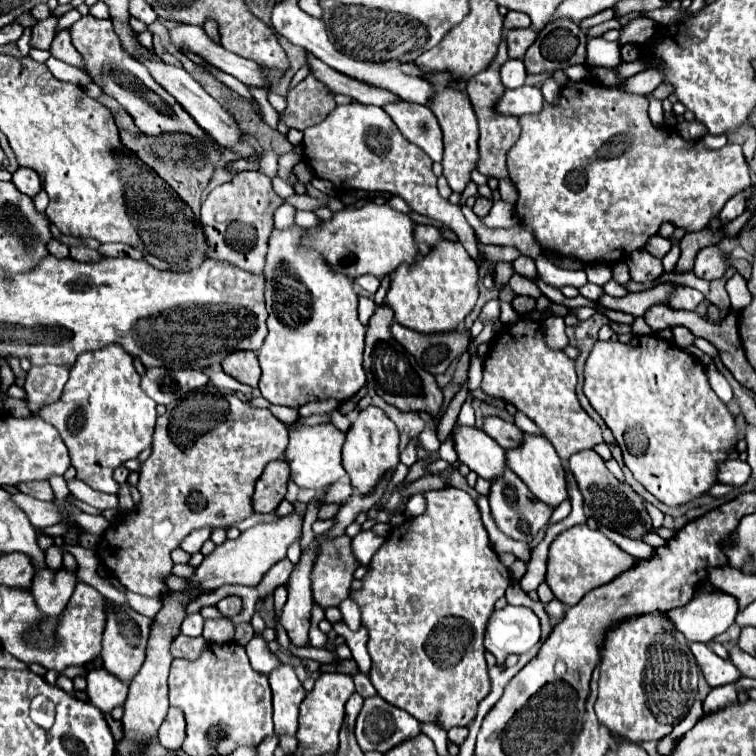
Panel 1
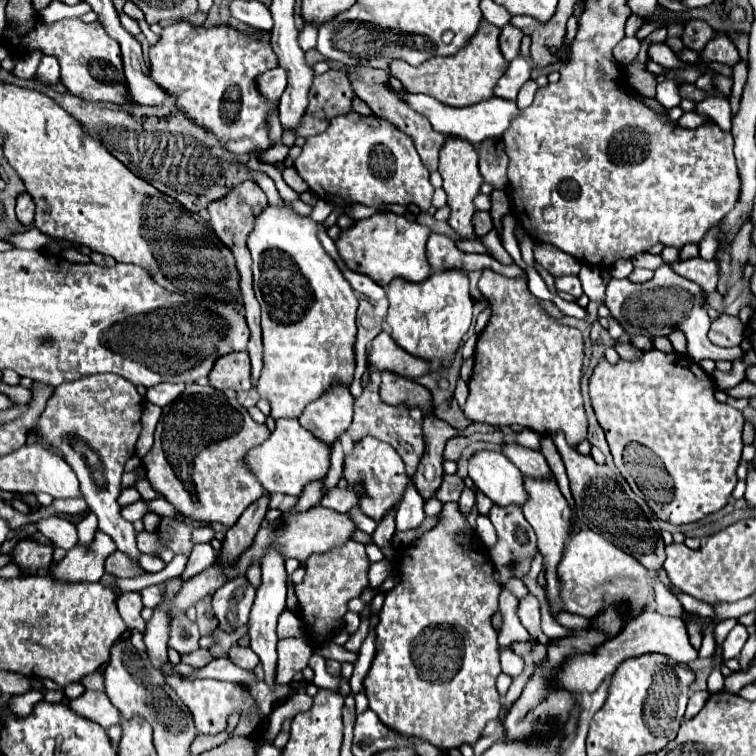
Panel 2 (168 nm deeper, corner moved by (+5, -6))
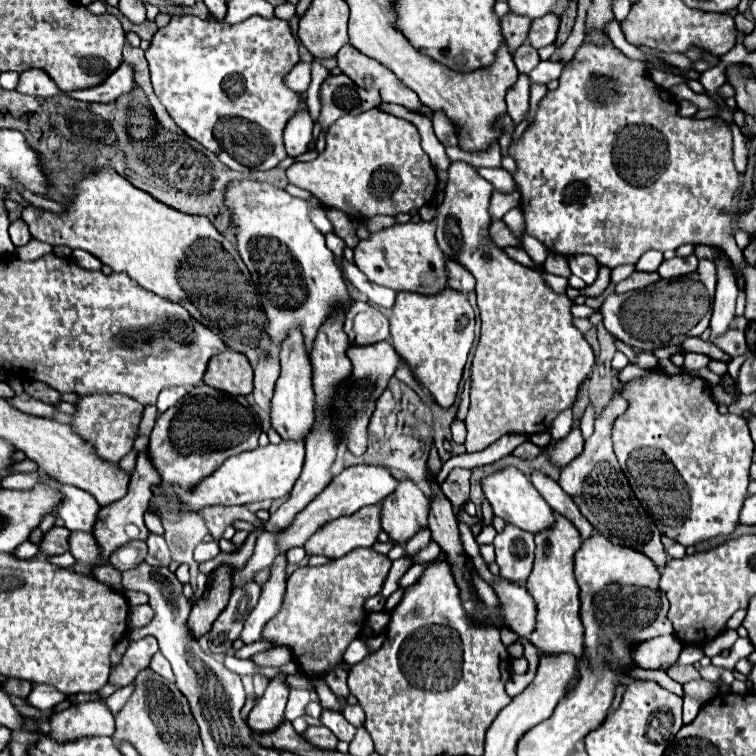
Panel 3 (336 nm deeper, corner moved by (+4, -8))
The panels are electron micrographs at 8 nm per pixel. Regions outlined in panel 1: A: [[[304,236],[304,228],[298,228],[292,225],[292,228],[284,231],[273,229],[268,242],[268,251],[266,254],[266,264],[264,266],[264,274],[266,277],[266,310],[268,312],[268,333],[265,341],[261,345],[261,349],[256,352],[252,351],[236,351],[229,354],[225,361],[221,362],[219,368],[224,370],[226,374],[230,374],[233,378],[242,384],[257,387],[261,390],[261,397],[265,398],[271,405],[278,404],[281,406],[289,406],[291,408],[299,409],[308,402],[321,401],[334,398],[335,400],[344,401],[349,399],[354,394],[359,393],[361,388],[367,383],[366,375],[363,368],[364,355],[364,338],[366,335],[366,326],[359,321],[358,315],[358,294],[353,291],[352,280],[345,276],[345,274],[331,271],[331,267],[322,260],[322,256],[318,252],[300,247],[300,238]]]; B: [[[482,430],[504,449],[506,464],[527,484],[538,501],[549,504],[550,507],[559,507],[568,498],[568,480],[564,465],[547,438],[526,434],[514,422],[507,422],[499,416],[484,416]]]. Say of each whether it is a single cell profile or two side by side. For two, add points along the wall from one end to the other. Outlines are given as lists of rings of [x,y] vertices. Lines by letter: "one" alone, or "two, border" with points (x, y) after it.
A: two, border (256, 353), (261, 370), (258, 385)
B: two, border (522, 432), (521, 441), (518, 444), (504, 449)

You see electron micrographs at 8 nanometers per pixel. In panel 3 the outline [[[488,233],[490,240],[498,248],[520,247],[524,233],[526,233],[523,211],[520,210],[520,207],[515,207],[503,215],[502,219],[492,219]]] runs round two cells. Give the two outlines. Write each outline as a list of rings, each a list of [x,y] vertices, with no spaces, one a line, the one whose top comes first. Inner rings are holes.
[[[520,207],[509,210],[509,212],[503,215],[502,220],[511,229],[511,233],[514,234],[519,244],[522,245],[522,239],[524,233],[526,233],[526,223]]]
[[[492,219],[488,233],[490,240],[493,241],[493,244],[497,245],[498,248],[504,249],[506,246],[521,246],[514,234],[511,233],[511,229],[506,226],[502,219]]]

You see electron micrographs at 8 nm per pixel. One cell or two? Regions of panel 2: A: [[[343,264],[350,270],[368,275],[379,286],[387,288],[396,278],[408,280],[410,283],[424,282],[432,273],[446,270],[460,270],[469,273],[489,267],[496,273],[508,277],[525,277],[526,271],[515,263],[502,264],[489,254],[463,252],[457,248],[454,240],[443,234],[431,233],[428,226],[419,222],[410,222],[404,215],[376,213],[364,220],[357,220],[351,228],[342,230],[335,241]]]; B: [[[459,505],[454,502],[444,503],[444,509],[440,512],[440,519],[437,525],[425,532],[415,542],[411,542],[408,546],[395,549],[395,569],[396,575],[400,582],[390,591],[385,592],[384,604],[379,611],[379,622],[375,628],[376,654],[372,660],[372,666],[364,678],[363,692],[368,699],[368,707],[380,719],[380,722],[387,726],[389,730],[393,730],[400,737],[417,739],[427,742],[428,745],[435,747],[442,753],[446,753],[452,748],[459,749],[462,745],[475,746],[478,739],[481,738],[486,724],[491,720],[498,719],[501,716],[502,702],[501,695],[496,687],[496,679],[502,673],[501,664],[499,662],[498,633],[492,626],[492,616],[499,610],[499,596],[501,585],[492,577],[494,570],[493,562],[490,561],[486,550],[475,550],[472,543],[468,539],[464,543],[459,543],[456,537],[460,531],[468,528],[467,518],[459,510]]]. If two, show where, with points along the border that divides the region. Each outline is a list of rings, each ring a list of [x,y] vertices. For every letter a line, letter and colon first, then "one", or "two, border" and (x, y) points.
A: two, border (430, 232), (426, 240), (425, 249), (429, 266), (433, 272)
B: one

